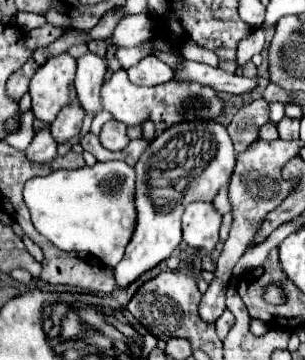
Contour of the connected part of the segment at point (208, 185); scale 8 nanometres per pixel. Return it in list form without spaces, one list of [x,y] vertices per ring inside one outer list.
[[[215,119],[181,121],[155,137],[151,147],[137,161],[135,211],[137,225],[125,249],[125,257],[113,269],[117,285],[127,287],[141,273],[169,259],[181,243],[181,215],[193,201],[213,201],[221,187],[229,185],[235,169],[235,149],[227,127]]]

